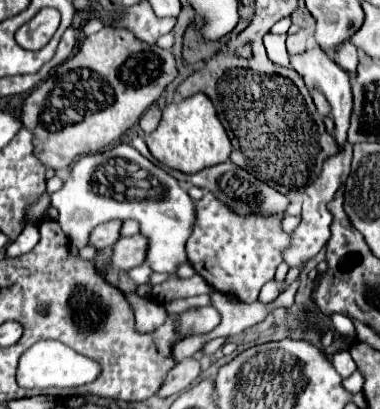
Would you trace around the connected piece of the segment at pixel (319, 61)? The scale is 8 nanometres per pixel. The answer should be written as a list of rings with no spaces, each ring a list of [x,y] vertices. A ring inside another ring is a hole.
[[[319,46],[315,48],[309,48],[307,52],[291,58],[291,66],[303,76],[305,84],[309,88],[319,88],[327,102],[331,104],[331,116],[333,116],[333,122],[337,126],[337,134],[335,134],[335,140],[339,142],[339,146],[343,146],[347,142],[347,130],[349,130],[349,116],[351,116],[351,108],[353,108],[353,96],[351,96],[351,84],[349,84],[349,74],[337,66]]]

